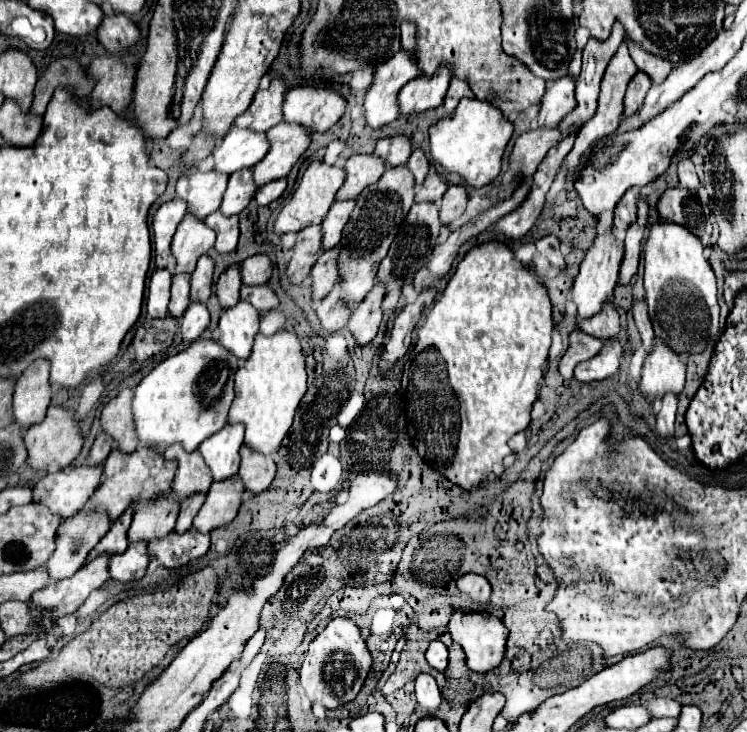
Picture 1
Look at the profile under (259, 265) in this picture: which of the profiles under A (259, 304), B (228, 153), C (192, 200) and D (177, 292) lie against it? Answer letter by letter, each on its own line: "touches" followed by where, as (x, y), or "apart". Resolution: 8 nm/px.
A: touches (253, 285)
B: apart
C: apart
D: apart

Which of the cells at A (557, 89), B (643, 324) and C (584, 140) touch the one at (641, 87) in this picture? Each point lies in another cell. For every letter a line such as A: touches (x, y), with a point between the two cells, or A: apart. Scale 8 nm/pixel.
A: apart
B: apart
C: touches (624, 93)

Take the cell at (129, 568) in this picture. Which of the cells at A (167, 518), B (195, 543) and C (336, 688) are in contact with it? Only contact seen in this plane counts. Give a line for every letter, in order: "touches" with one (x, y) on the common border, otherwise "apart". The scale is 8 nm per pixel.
A: touches (139, 542)
B: touches (147, 553)
C: apart

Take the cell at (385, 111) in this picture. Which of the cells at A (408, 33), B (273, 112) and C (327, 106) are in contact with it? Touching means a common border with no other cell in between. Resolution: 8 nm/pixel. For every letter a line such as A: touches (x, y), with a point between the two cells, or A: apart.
A: touches (407, 51)
B: apart
C: apart

